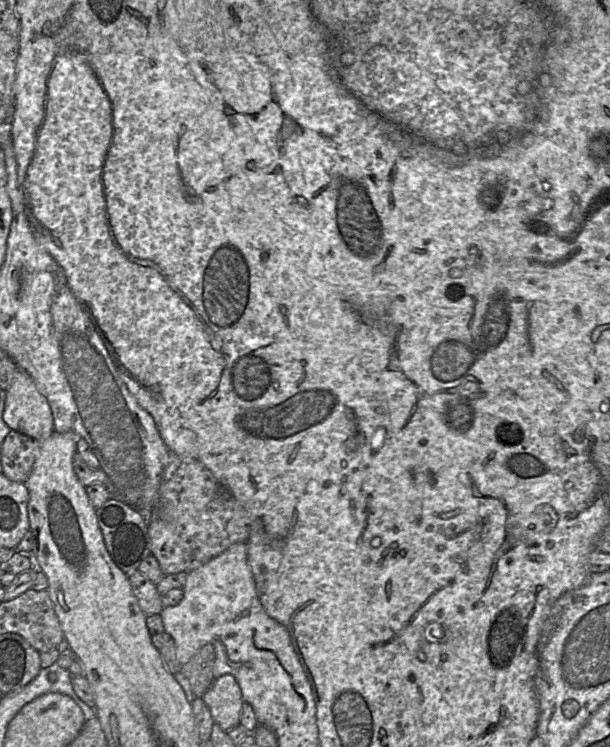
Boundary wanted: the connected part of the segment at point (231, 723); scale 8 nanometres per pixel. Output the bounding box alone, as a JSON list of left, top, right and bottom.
[202,674,244,731]

